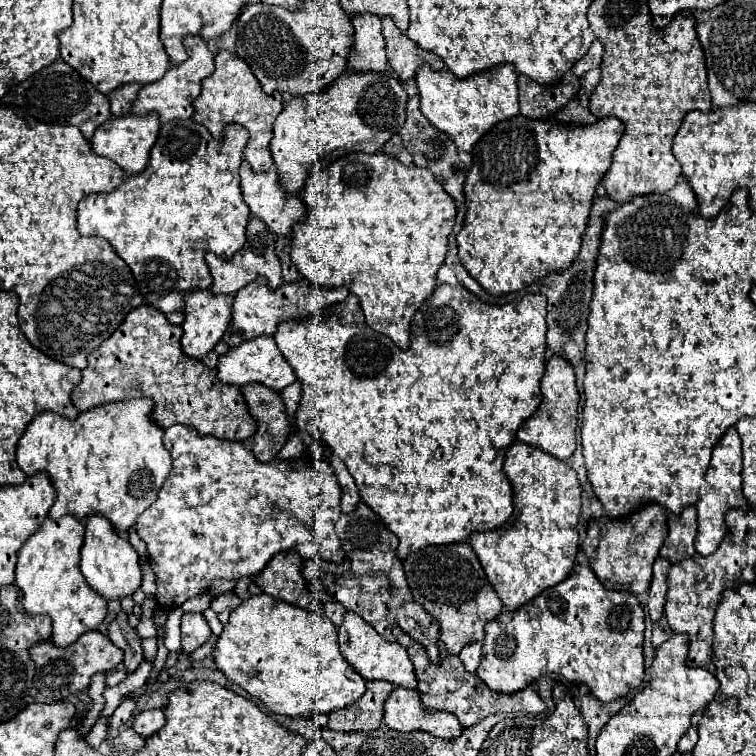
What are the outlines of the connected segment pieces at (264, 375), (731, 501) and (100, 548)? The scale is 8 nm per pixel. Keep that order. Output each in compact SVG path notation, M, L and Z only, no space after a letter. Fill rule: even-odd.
M258 336L254 340L242 342L236 348L230 348L218 360L218 378L224 384L234 384L234 386L244 386L244 384L250 384L250 382L258 382L258 384L266 384L268 388L272 388L276 392L284 390L286 386L290 386L296 380L290 364L278 352L276 342L274 342L272 336Z
M732 426L722 440L716 444L710 460L710 468L706 470L704 484L700 488L700 496L696 502L698 510L698 534L696 534L696 552L700 556L710 556L718 550L724 534L726 534L726 522L724 516L730 508L742 508L744 512L750 508L746 504L746 498L742 496L742 452L740 452L740 436L736 428Z
M90 516L84 522L86 534L84 534L84 546L80 550L80 572L86 580L86 584L100 594L104 600L122 600L126 596L132 596L140 584L142 584L142 570L138 564L138 554L132 548L132 544L124 538L120 538L112 524L102 516Z

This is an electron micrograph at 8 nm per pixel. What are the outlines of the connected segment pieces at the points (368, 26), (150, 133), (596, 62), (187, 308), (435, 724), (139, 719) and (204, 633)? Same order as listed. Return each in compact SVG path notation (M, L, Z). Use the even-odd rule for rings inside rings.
M362 14L352 18L354 24L354 48L350 52L348 70L352 72L382 72L388 66L384 36L380 18L374 14Z
M128 114L122 118L110 118L106 120L106 124L102 124L102 128L98 128L94 138L90 140L90 146L98 156L114 160L126 172L126 176L134 176L134 174L140 174L148 166L150 150L156 142L158 130L160 130L160 120L154 114L150 116Z
M596 40L596 42L590 46L590 52L572 66L572 74L576 74L576 76L580 78L580 76L586 74L588 70L600 68L600 62L602 62L602 44Z
M202 290L202 292L188 292L184 296L184 336L182 336L182 352L186 352L186 356L202 360L224 336L230 320L232 320L232 300L234 296L230 294L212 294L210 290Z
M410 688L392 690L384 704L384 724L396 732L422 730L444 740L454 740L462 734L462 724L458 724L456 716L428 710L418 700L418 692Z
M146 710L146 712L142 712L142 714L138 714L138 716L134 718L132 728L134 728L142 738L148 738L148 736L152 736L158 728L162 728L164 722L166 722L166 718L164 718L164 712L162 712L162 710Z
M202 614L182 616L182 650L192 652L210 638L210 628Z

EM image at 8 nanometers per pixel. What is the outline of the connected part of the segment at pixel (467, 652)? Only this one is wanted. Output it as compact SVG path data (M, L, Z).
M474 642L474 644L468 644L466 648L462 648L462 652L458 654L466 672L476 672L476 668L480 664L480 648L482 648L482 642Z

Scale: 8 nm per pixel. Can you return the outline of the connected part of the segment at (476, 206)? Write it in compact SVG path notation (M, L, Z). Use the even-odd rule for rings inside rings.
M516 116L496 124L480 138L472 150L472 170L468 172L464 186L466 220L456 242L460 262L490 296L504 296L514 290L522 290L552 272L562 272L574 262L588 226L594 190L608 172L612 152L616 150L622 134L624 124L612 116L590 126L526 120L526 116Z

